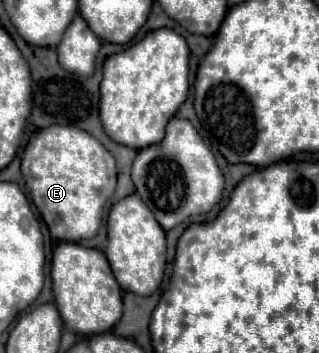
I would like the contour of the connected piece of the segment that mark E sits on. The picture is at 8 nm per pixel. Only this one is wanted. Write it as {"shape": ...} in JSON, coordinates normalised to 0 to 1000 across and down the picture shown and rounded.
{"shape":[[[223,354],[122,365],[72,428],[66,490],[166,677],[254,683],[304,666],[323,581],[361,547],[367,479],[354,439],[298,388]]]}

